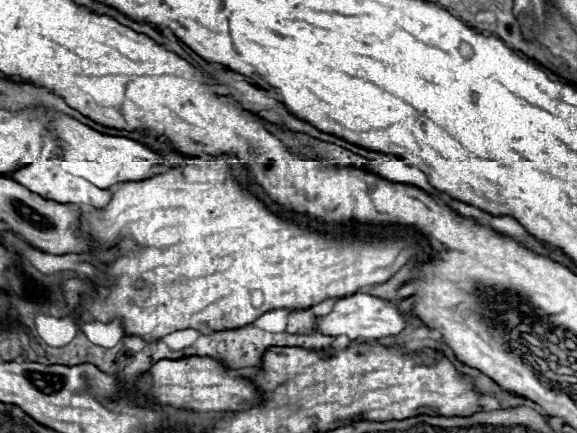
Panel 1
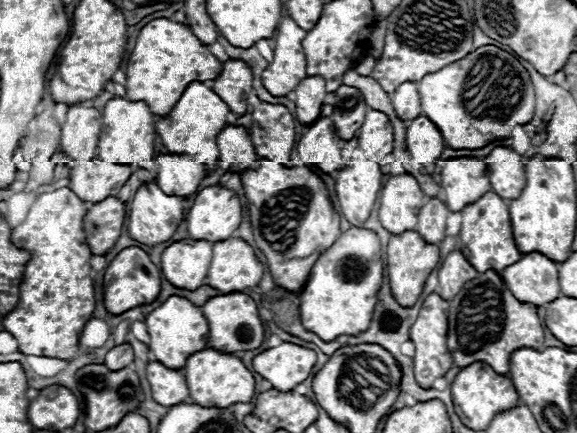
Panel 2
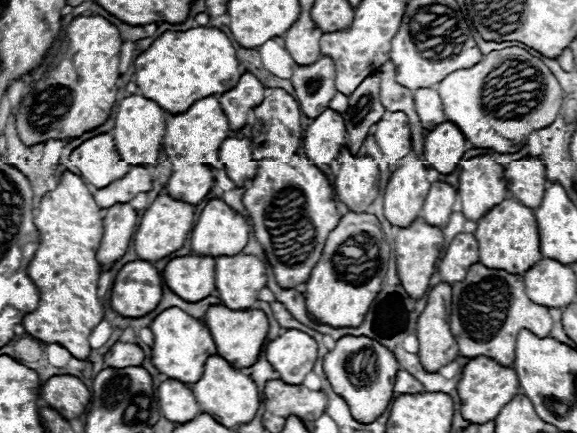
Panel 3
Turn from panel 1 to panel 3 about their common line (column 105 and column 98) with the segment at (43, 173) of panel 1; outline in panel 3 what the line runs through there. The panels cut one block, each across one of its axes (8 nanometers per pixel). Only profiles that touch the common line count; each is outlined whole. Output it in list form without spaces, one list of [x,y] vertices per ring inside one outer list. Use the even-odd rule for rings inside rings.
[[[132,166],[126,176],[94,192],[94,200],[100,208],[110,208],[116,202],[130,202],[138,192],[148,192],[152,188],[150,174],[144,166]]]

